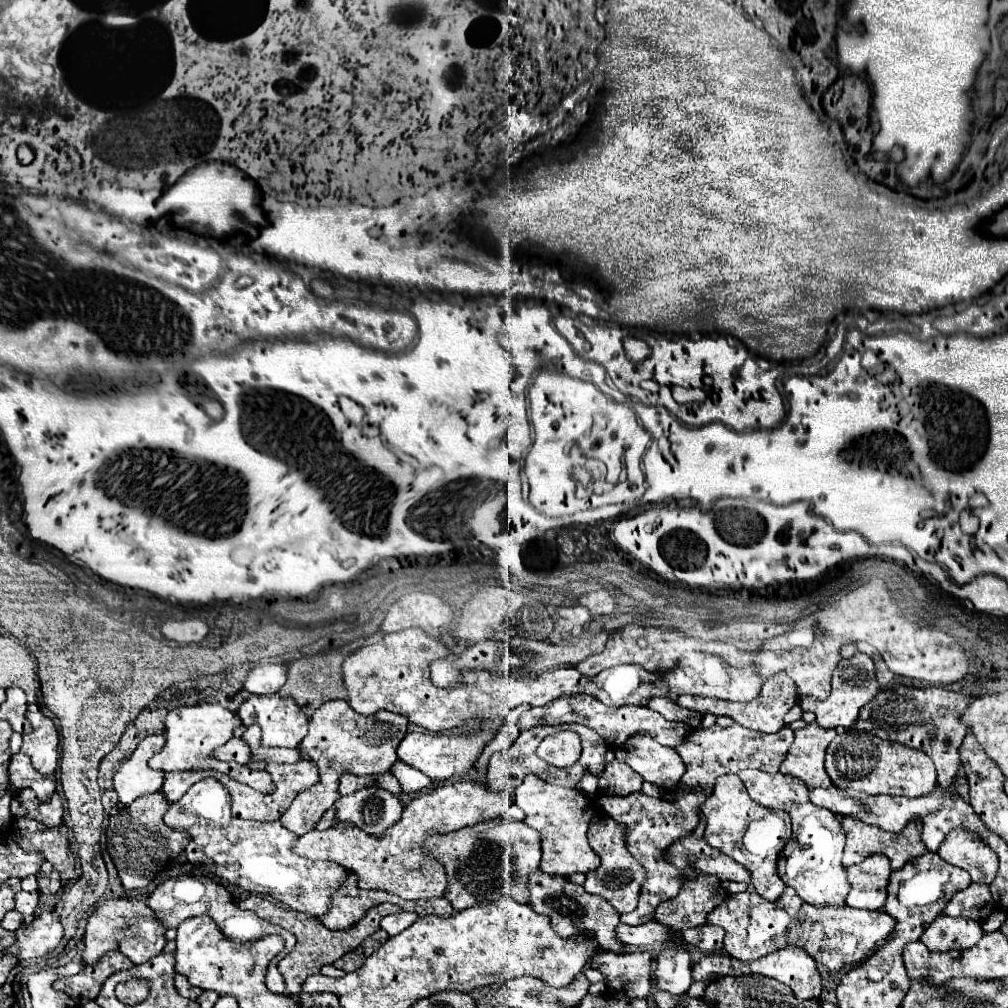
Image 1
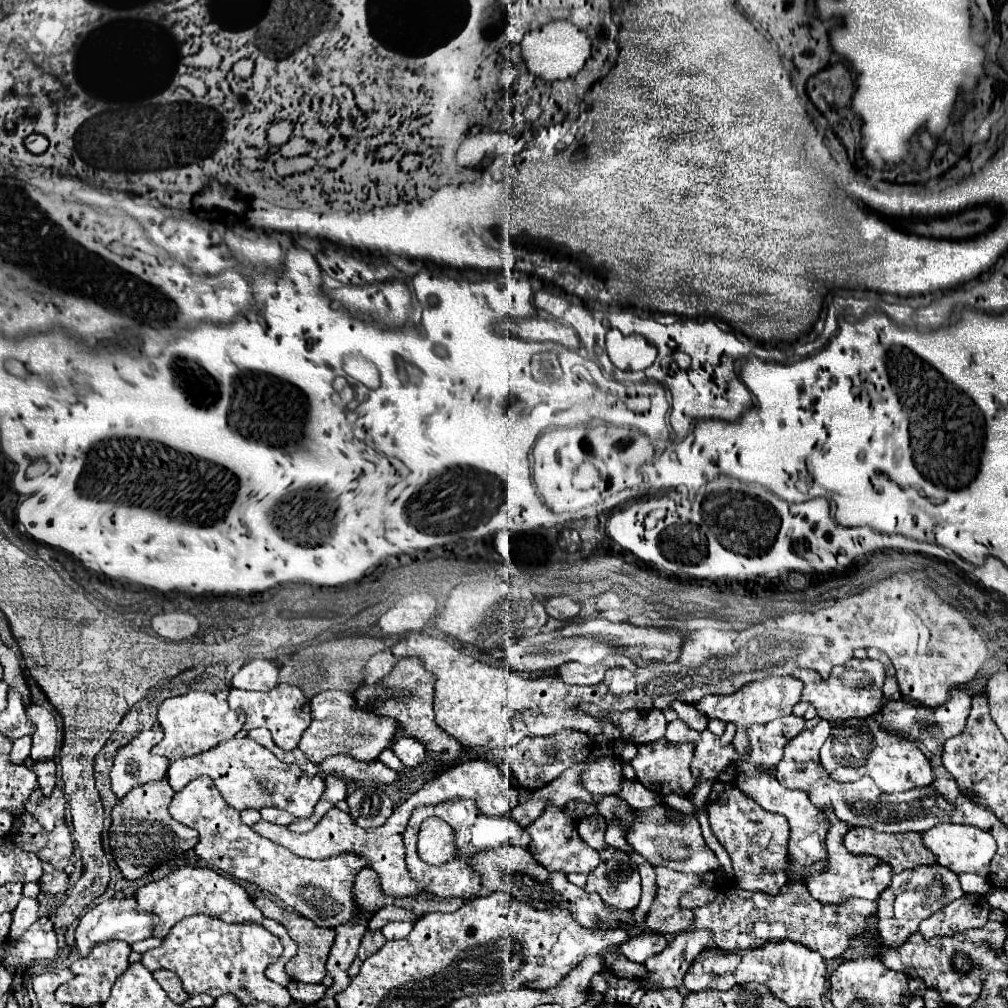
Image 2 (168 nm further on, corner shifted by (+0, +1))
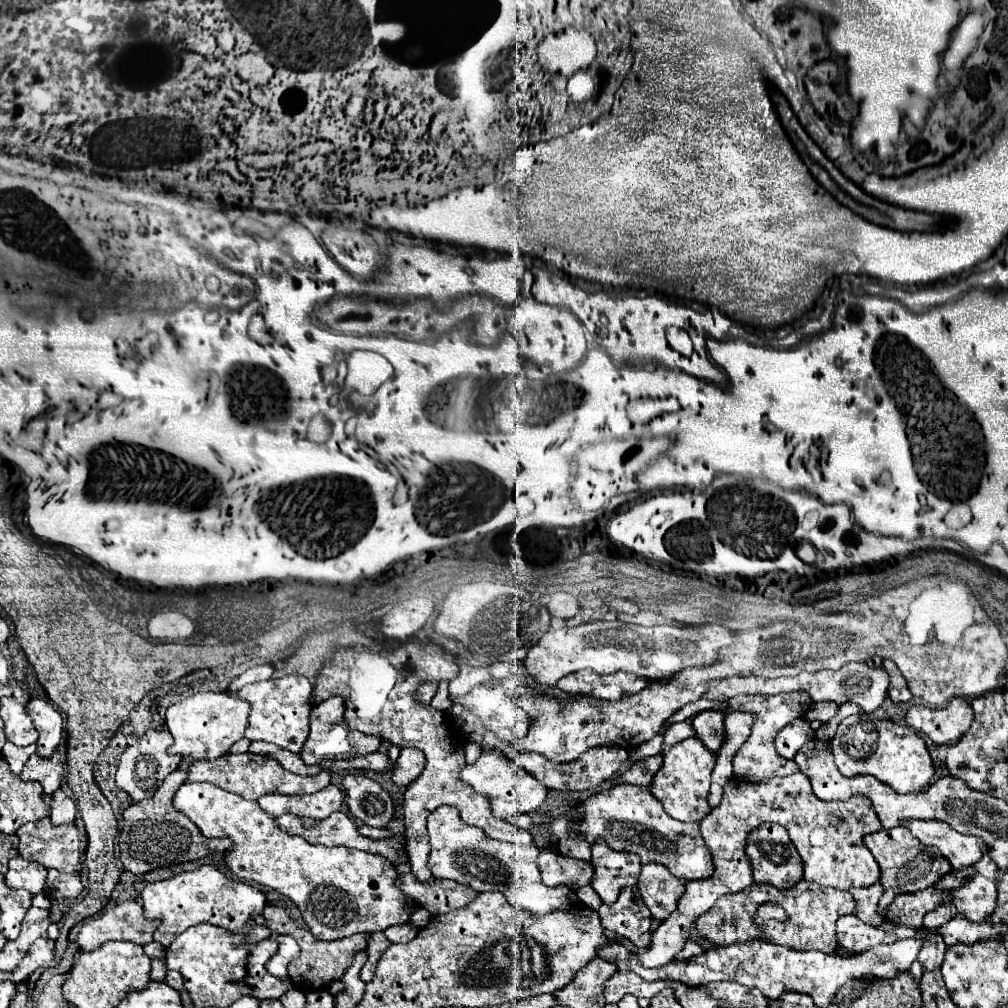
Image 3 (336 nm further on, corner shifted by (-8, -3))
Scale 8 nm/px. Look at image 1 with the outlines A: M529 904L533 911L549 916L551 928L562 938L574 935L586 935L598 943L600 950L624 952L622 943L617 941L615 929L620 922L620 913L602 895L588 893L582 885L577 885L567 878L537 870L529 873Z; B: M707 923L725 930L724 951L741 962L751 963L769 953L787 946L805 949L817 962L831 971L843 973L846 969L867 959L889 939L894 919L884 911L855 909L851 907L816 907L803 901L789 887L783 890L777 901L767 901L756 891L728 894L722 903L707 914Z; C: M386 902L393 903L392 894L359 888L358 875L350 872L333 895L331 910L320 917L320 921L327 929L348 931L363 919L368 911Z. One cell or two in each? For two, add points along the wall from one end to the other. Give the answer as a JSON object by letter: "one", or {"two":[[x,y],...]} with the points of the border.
{"A":"one","B":"one","C":"one"}

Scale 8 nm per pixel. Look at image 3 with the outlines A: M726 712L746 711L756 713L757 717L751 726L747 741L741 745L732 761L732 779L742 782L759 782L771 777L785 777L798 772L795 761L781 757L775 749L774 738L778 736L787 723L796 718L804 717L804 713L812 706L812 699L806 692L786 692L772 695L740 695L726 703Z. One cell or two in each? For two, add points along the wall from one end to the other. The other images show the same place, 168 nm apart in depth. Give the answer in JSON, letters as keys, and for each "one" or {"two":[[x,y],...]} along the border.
{"A":"one"}

